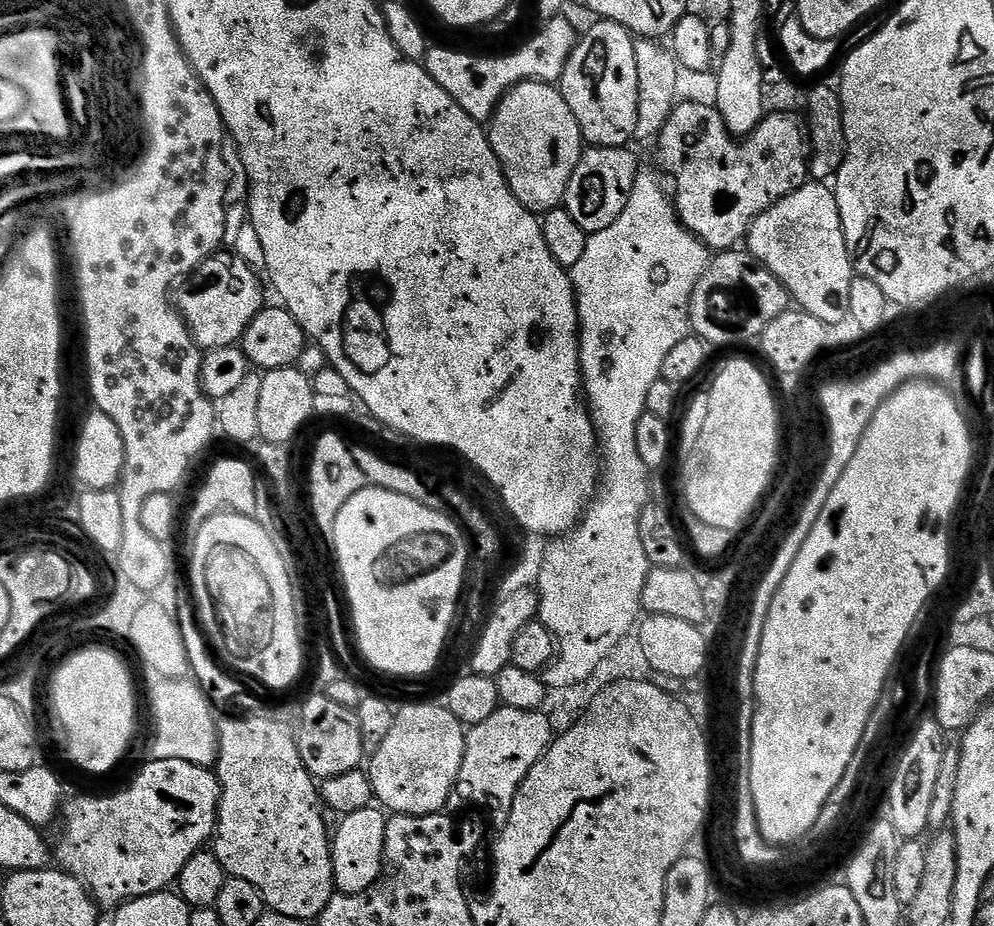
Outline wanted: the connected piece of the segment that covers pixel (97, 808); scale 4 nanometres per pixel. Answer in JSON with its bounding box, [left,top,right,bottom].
[54,759,220,909]

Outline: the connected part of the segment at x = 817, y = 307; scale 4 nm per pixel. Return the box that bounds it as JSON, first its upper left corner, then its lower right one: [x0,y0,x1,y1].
[746,182,854,324]

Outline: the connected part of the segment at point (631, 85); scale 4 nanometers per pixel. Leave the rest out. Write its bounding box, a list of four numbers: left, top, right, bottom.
[558,19,638,148]

